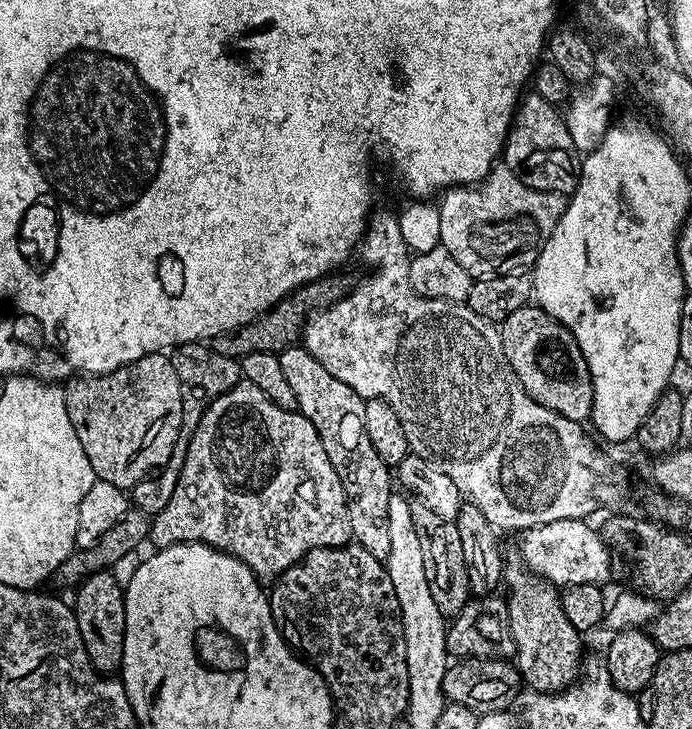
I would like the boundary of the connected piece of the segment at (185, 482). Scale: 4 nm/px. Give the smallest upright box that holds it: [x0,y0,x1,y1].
[150,379,352,582]

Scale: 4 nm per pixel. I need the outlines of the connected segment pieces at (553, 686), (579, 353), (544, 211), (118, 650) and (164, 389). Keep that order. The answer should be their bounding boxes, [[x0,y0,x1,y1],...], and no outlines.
[[506,566,582,692],[498,306,592,421],[438,166,562,281],[72,571,126,674],[64,352,186,490]]

